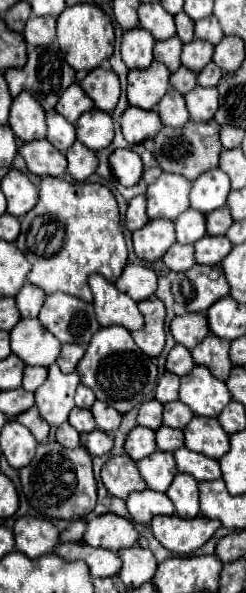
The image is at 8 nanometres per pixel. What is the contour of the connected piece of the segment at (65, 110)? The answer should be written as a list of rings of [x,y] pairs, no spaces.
[[[78,83],[70,85],[64,95],[60,97],[58,105],[56,105],[56,111],[68,121],[68,123],[76,123],[76,119],[84,113],[84,111],[90,111],[94,107],[92,99],[80,89]]]

